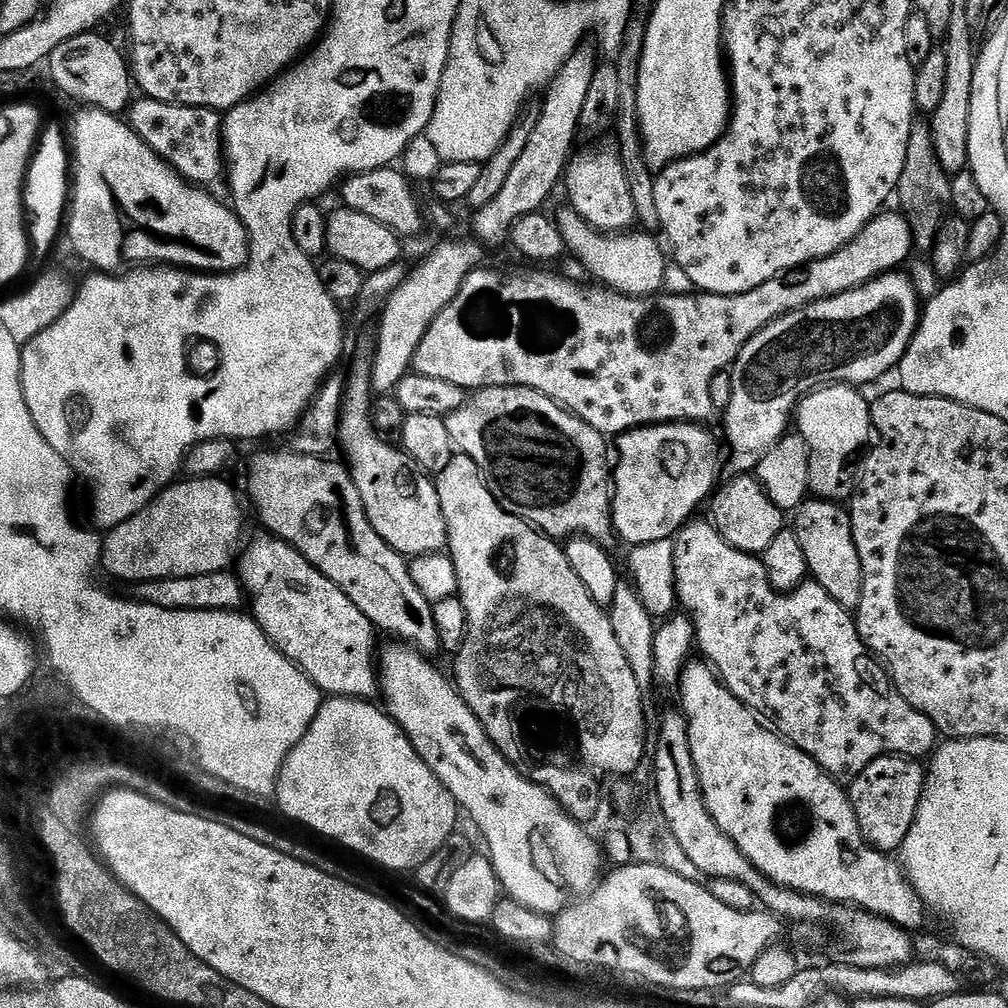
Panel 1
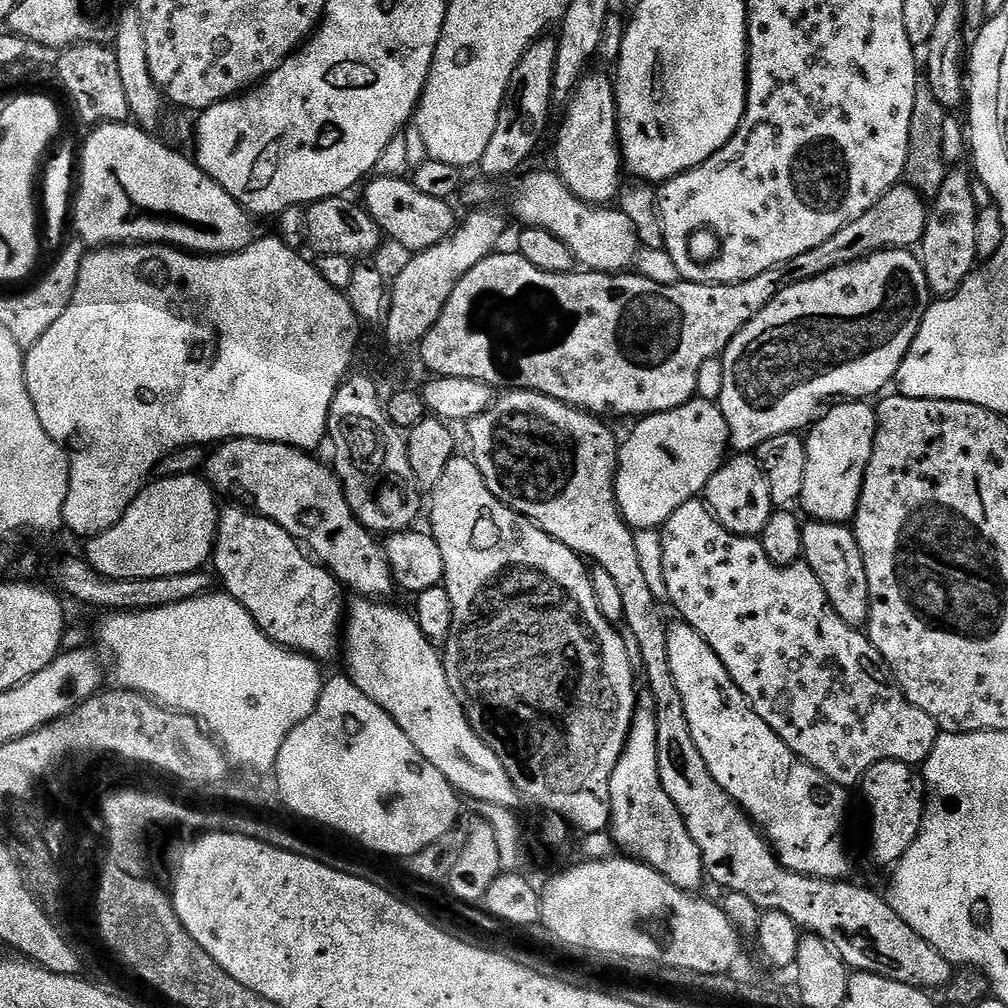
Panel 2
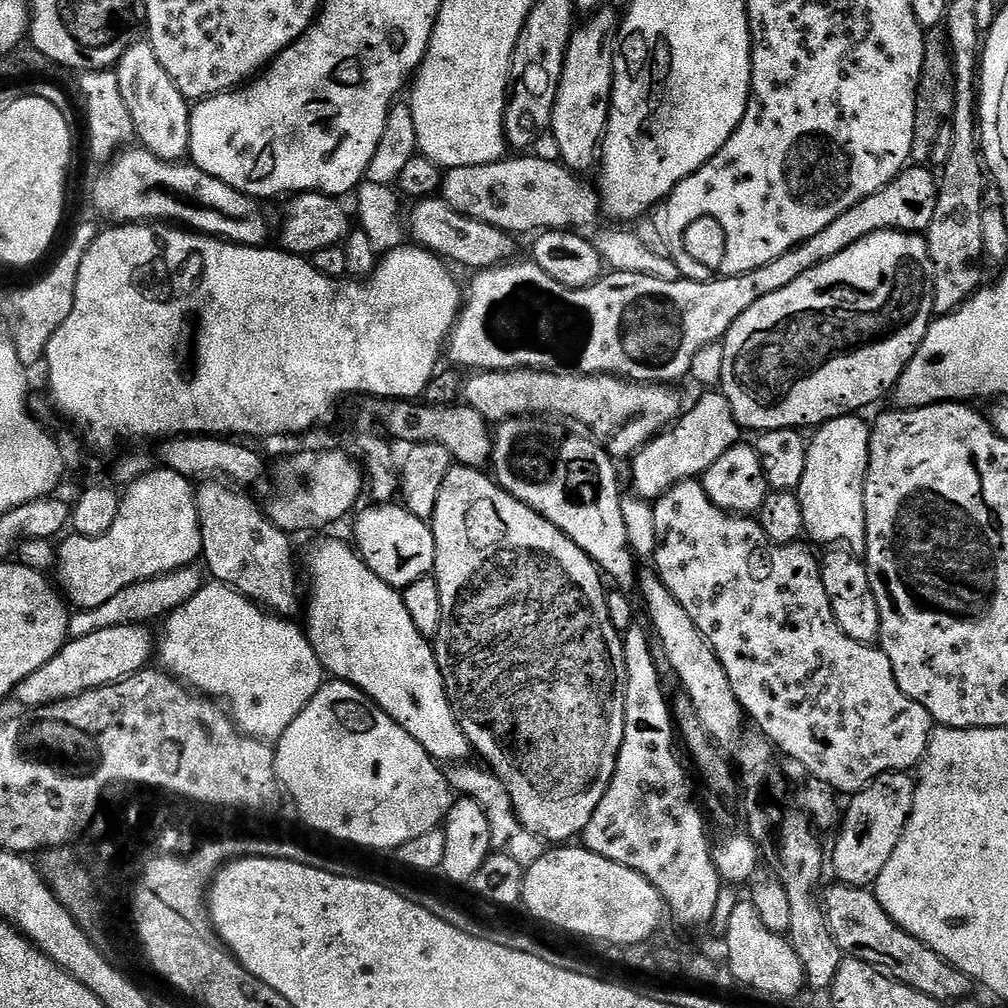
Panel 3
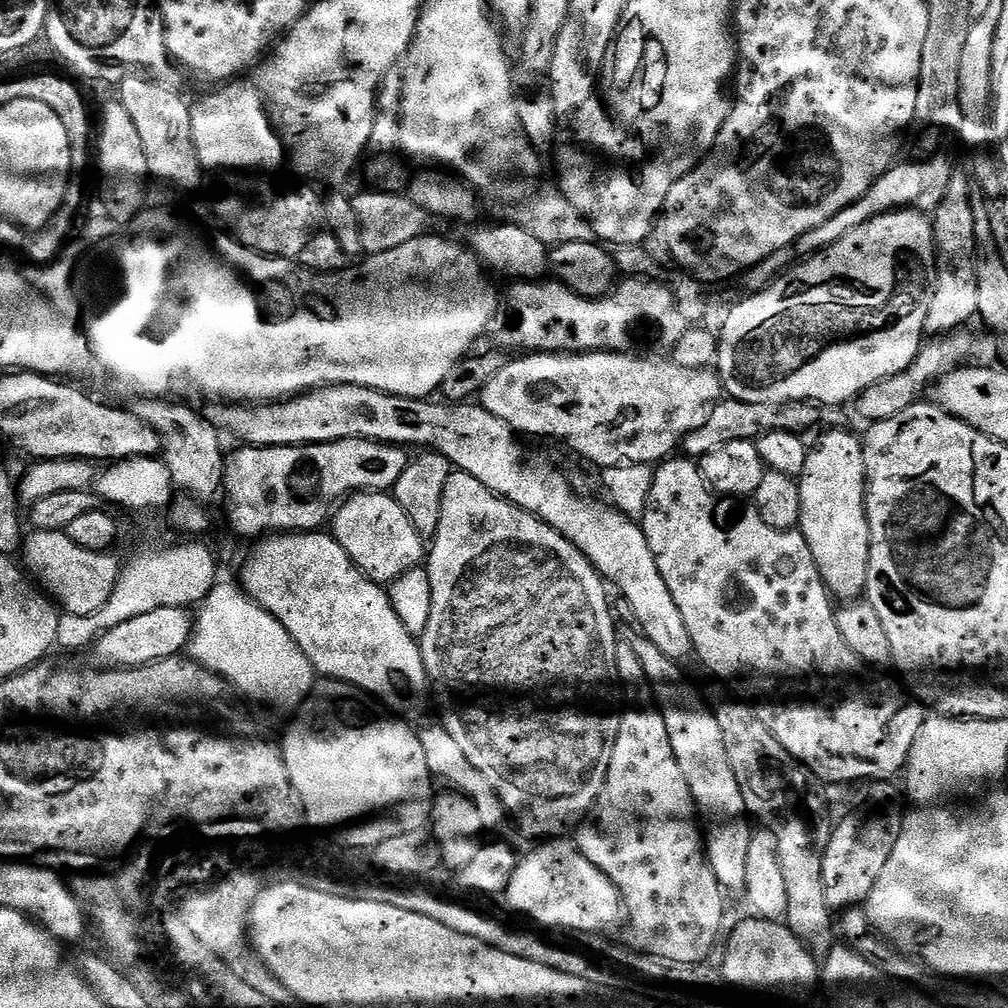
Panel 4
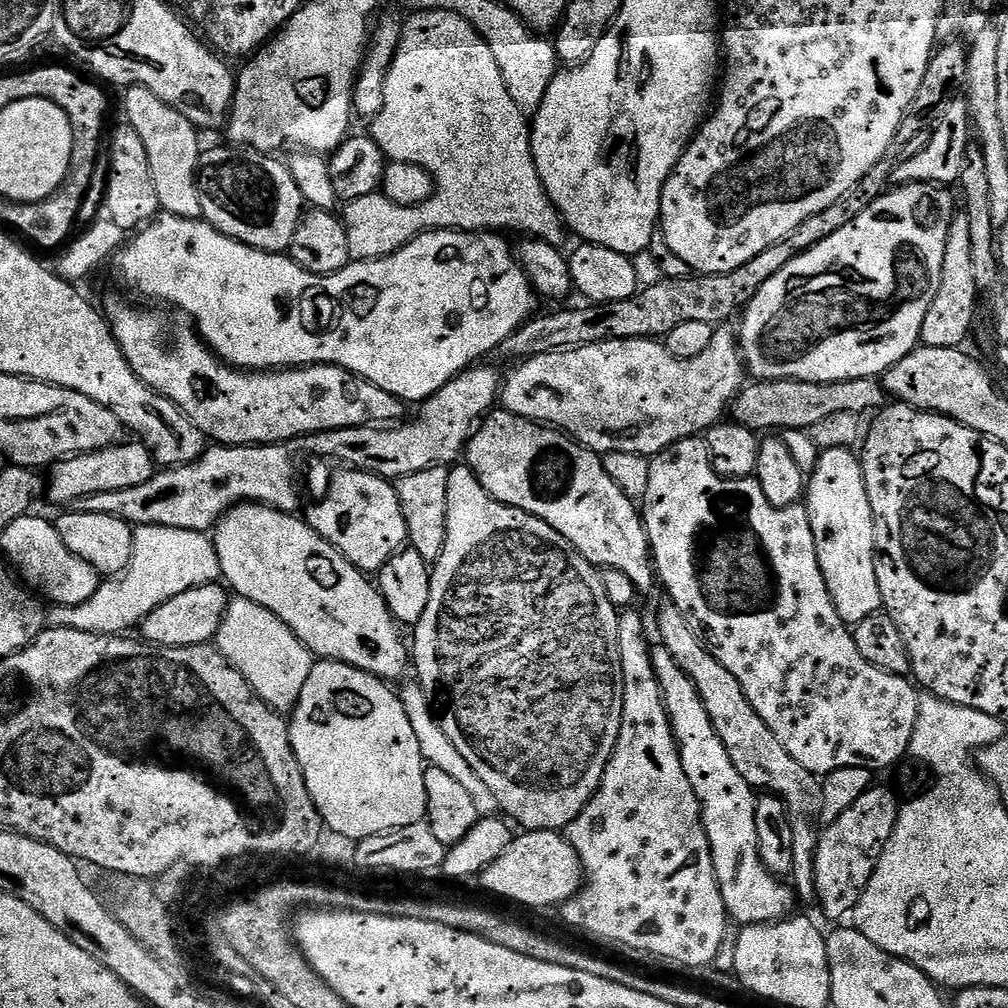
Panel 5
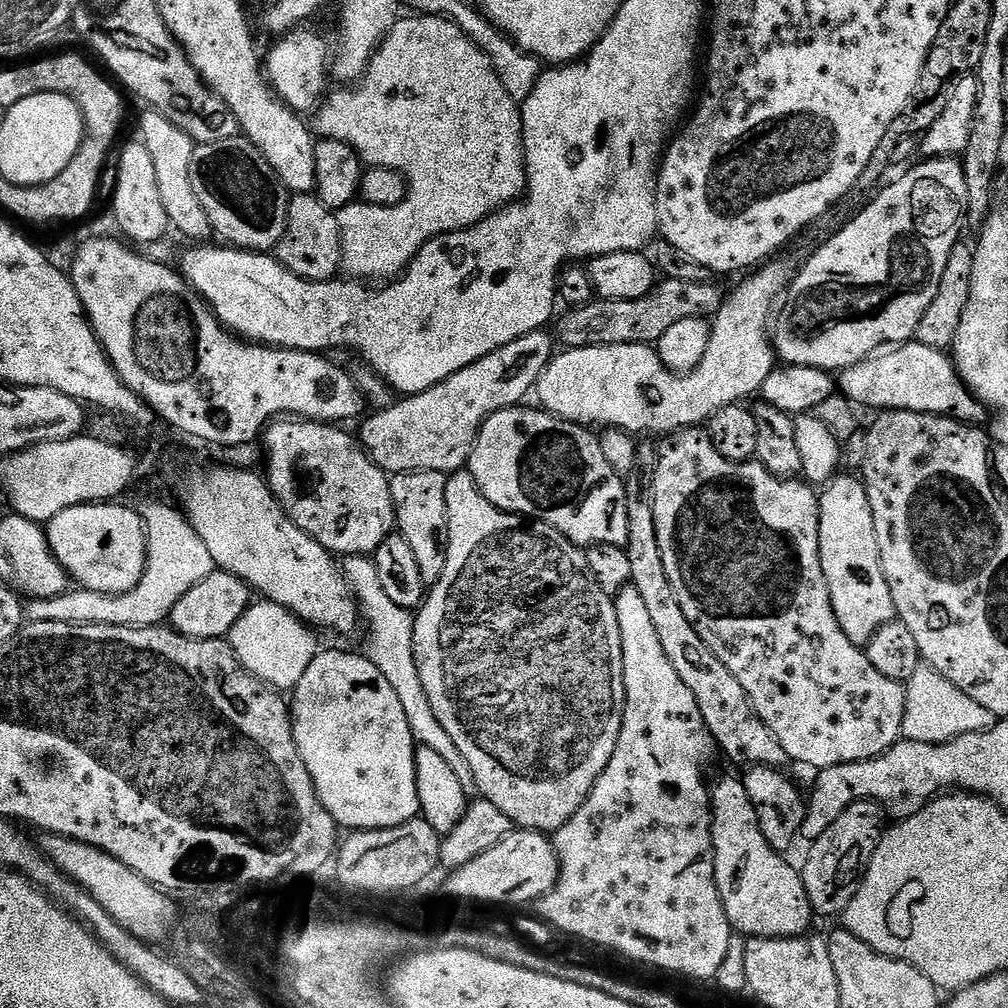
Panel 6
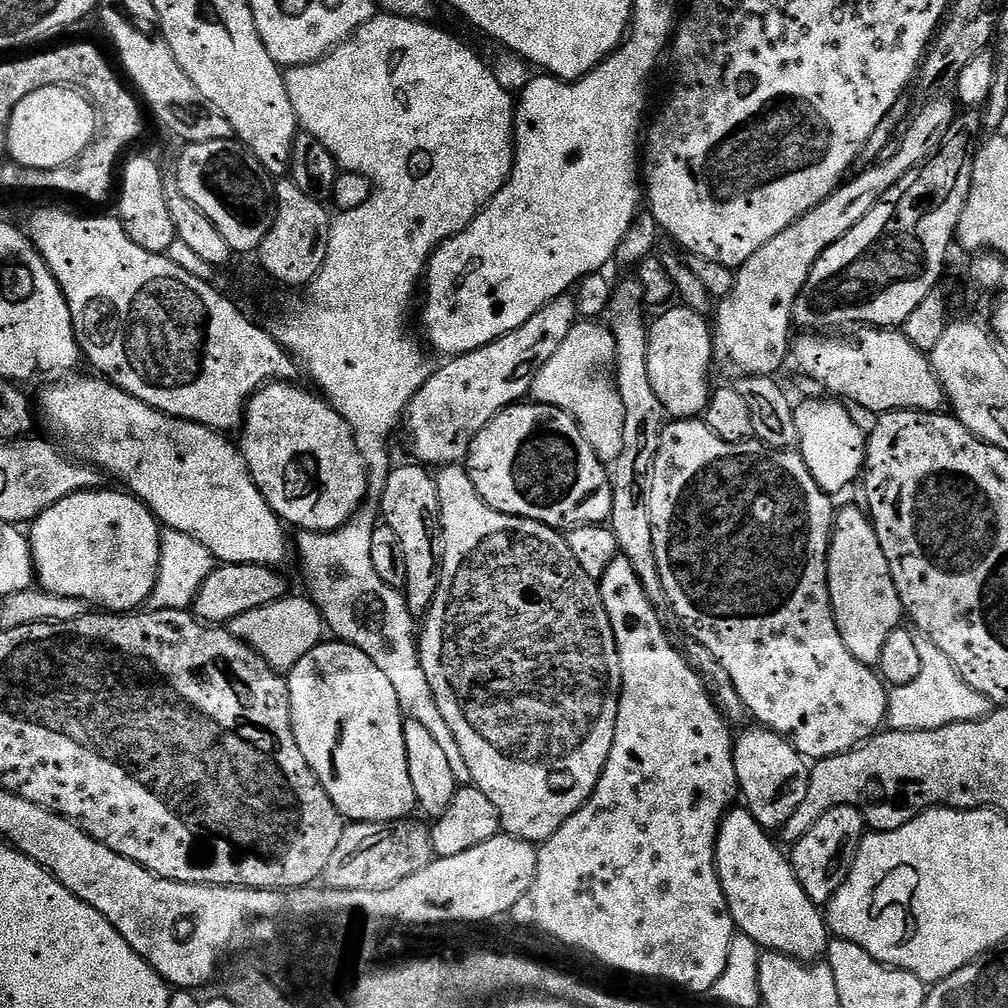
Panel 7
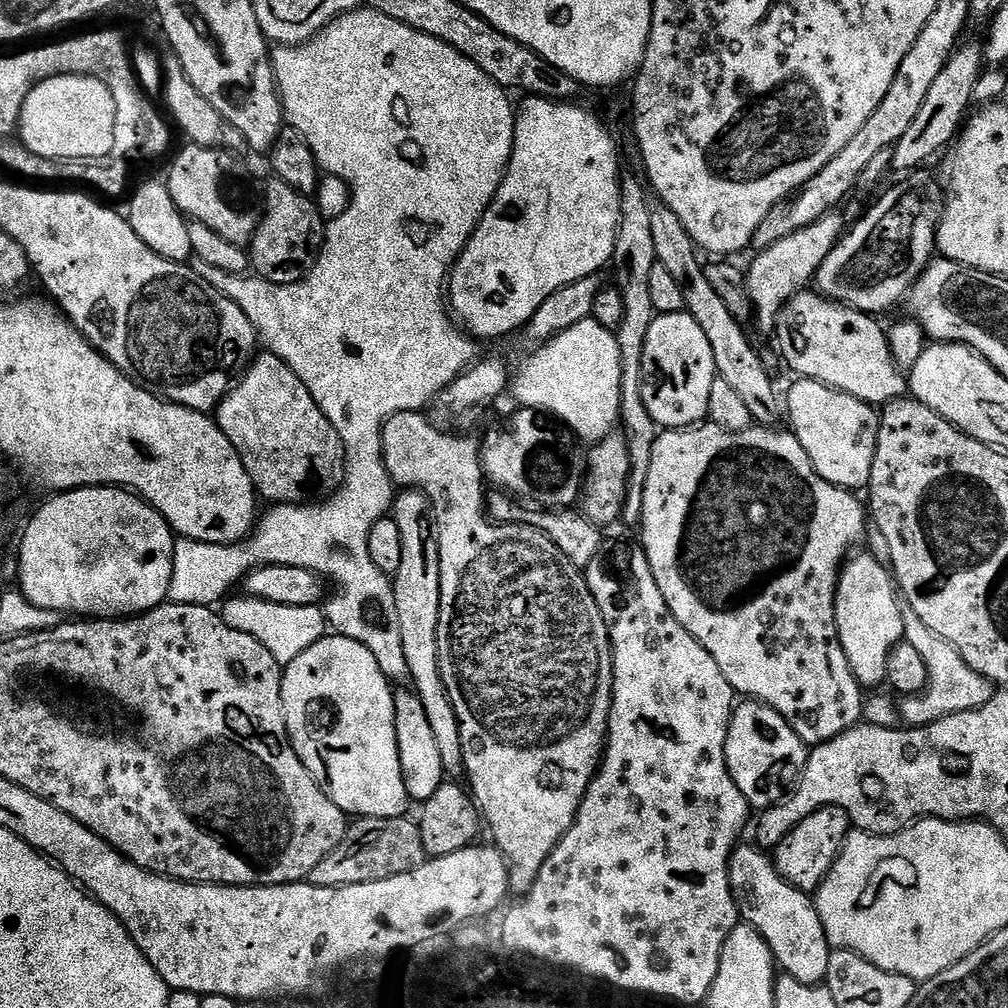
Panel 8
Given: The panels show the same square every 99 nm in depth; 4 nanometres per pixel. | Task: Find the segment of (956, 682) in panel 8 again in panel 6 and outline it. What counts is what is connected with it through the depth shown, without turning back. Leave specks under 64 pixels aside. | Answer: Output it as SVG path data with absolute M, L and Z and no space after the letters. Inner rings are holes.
M921 666L914 678L906 681L904 693L906 714L902 722L902 736L906 740L944 744L962 734L984 732L998 722L998 717L990 714L986 706L978 706L978 702L974 702L974 698L969 698L967 694L962 694L954 682L942 678L942 674L927 666Z

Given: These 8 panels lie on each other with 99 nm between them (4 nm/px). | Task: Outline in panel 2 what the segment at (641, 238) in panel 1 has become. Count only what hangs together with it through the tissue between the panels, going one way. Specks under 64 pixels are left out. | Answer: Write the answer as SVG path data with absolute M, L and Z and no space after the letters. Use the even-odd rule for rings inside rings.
M549 170L549 172L532 172L524 181L520 184L520 189L516 192L516 216L521 220L521 225L529 228L541 228L546 230L550 234L554 234L554 238L558 238L558 242L566 242L566 246L570 246L570 250L574 254L577 265L581 269L590 272L610 272L613 274L624 274L629 271L635 265L638 253L641 251L641 245L639 239L636 237L634 226L630 222L630 218L626 214L620 212L612 206L597 206L595 204L588 204L585 200L579 200L576 195L571 192L566 186L566 182L555 171Z

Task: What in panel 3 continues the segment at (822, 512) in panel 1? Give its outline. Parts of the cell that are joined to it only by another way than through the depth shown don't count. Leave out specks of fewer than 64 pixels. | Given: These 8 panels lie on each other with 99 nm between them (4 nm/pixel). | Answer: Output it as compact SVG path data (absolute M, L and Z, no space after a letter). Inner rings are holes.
M836 546L825 552L828 553L820 560L822 586L826 586L830 610L834 610L834 618L842 634L846 634L846 638L854 638L854 642L859 644L875 645L880 639L880 615L878 598L874 598L874 590L870 590L867 563L844 546Z

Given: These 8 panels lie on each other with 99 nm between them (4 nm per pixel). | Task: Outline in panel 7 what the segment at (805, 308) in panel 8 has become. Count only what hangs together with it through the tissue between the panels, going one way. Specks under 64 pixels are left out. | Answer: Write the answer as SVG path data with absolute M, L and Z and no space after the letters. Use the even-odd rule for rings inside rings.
M865 327L861 332L864 333L861 334L860 340L836 340L840 338L833 338L828 334L801 335L801 340L798 341L799 339L797 339L794 344L794 360L796 356L797 362L800 363L801 370L804 371L810 379L817 380L817 382L828 391L825 393L831 394L833 397L839 398L849 405L857 404L858 407L865 408L868 412L876 412L875 414L883 414L886 412L940 412L941 409L945 407L946 397L944 394L944 387L940 385L940 379L936 377L936 372L932 369L931 359L929 359L925 353L919 352L918 349L904 337L903 331Z

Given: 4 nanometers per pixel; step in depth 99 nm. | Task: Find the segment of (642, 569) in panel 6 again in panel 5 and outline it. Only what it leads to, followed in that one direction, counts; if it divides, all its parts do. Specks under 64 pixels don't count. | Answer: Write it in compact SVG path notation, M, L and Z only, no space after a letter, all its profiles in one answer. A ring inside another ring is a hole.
M664 602L660 613L656 616L656 628L660 631L659 643L670 650L674 662L682 666L690 682L694 682L694 690L702 698L702 706L706 706L706 714L710 714L710 722L722 738L722 746L726 746L726 754L730 754L730 762L734 762L734 770L746 778L746 782L754 790L777 796L788 807L790 826L794 830L794 866L790 877L791 887L795 895L810 902L816 900L816 879L814 878L814 862L816 847L822 831L824 814L824 785L815 772L806 770L786 754L786 746L774 738L774 730L758 718L758 710L750 706L750 698L738 686L738 678L714 658L714 654L704 644L703 639L689 620L671 602Z

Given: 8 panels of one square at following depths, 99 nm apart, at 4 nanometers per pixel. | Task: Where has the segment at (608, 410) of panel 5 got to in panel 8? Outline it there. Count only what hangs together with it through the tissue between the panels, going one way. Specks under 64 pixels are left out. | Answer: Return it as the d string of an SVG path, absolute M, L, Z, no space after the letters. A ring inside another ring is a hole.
M979 43L967 44L957 48L950 62L946 62L946 70L938 74L933 88L926 94L926 102L922 102L918 118L914 118L910 130L906 130L906 134L893 148L894 160L891 166L893 173L908 172L911 168L926 163L935 152L942 151L944 147L947 149L957 139L969 115L968 108L973 107L974 84L978 82L978 78L986 68L983 47ZM837 210L818 218L814 226L782 238L774 246L757 251L756 261L746 268L747 286L752 305L755 308L754 324L768 334L775 333L776 319L785 304L794 299L798 293L805 291L815 281L816 271L826 262L830 250L834 250L846 232L843 211Z

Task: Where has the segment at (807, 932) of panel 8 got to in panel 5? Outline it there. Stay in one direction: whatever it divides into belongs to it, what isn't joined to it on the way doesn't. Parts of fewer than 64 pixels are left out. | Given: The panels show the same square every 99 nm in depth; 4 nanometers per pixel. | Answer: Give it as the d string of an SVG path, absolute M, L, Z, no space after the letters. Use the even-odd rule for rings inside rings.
M656 646L651 649L651 653L654 674L658 678L658 686L664 696L664 704L668 707L668 719L672 722L672 735L676 737L676 743L680 749L682 770L700 803L722 902L726 906L729 917L740 926L771 924L783 920L793 911L791 908L794 892L783 879L777 878L769 872L760 857L758 826L756 825L757 793L746 782L746 778L742 778L742 774L738 774L738 770L734 770L734 762L730 762L730 754L726 754L726 746L722 746L722 738L718 738L718 734L710 722L710 714L706 714L706 706L702 706L702 698L698 694L698 690L694 690L694 682L690 682L690 678L682 670L682 666L678 666L678 662L674 662L670 650Z

